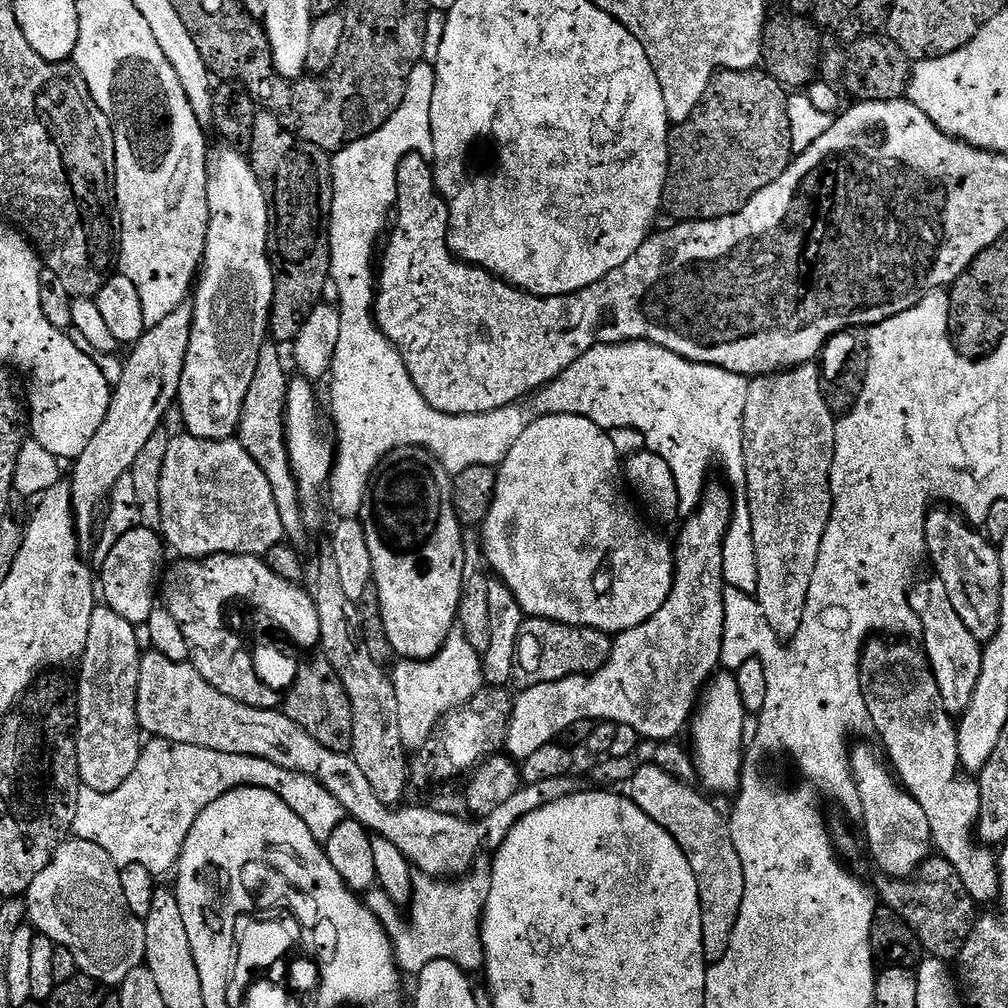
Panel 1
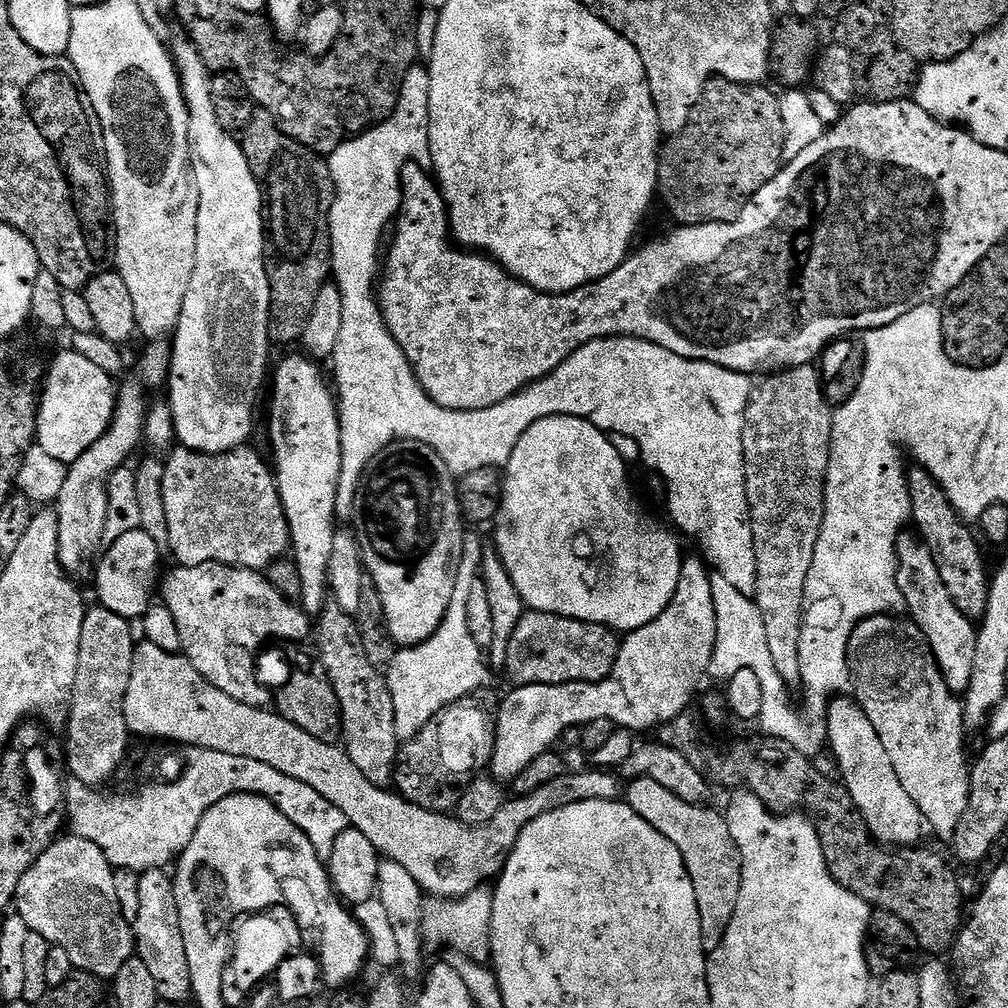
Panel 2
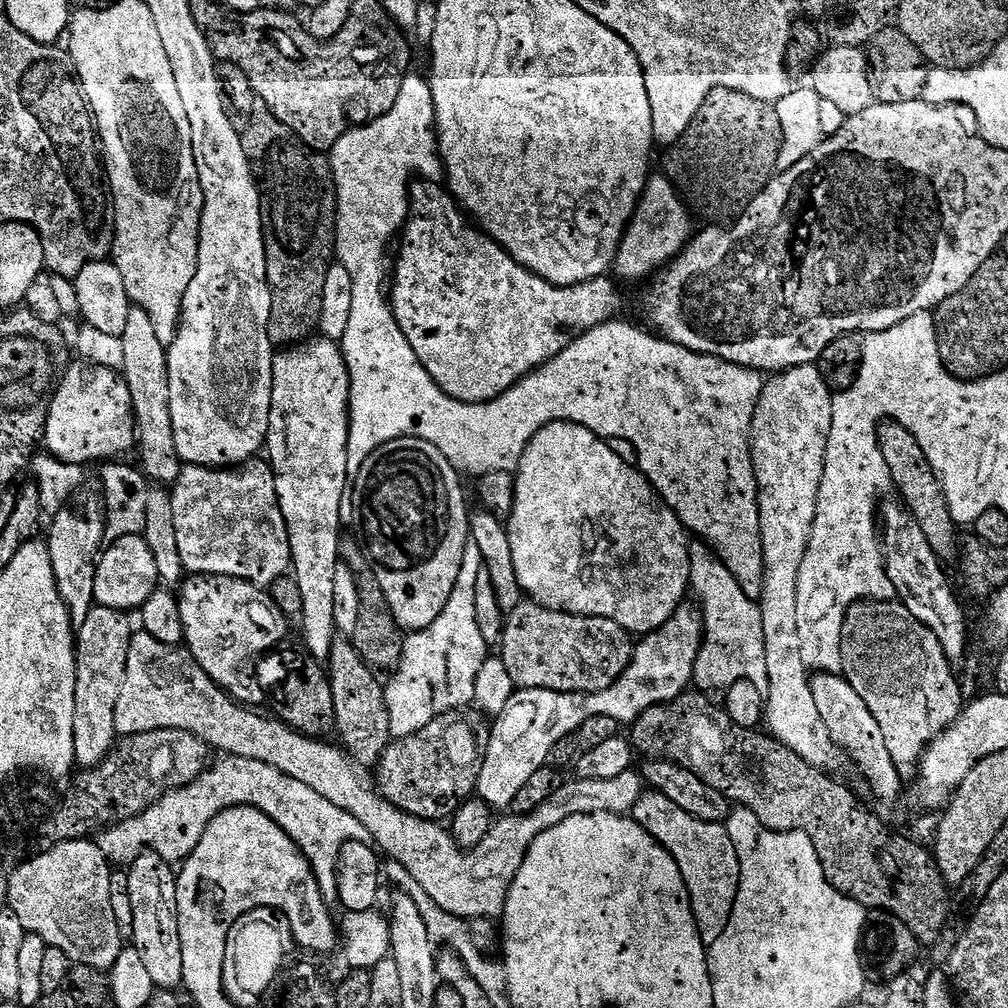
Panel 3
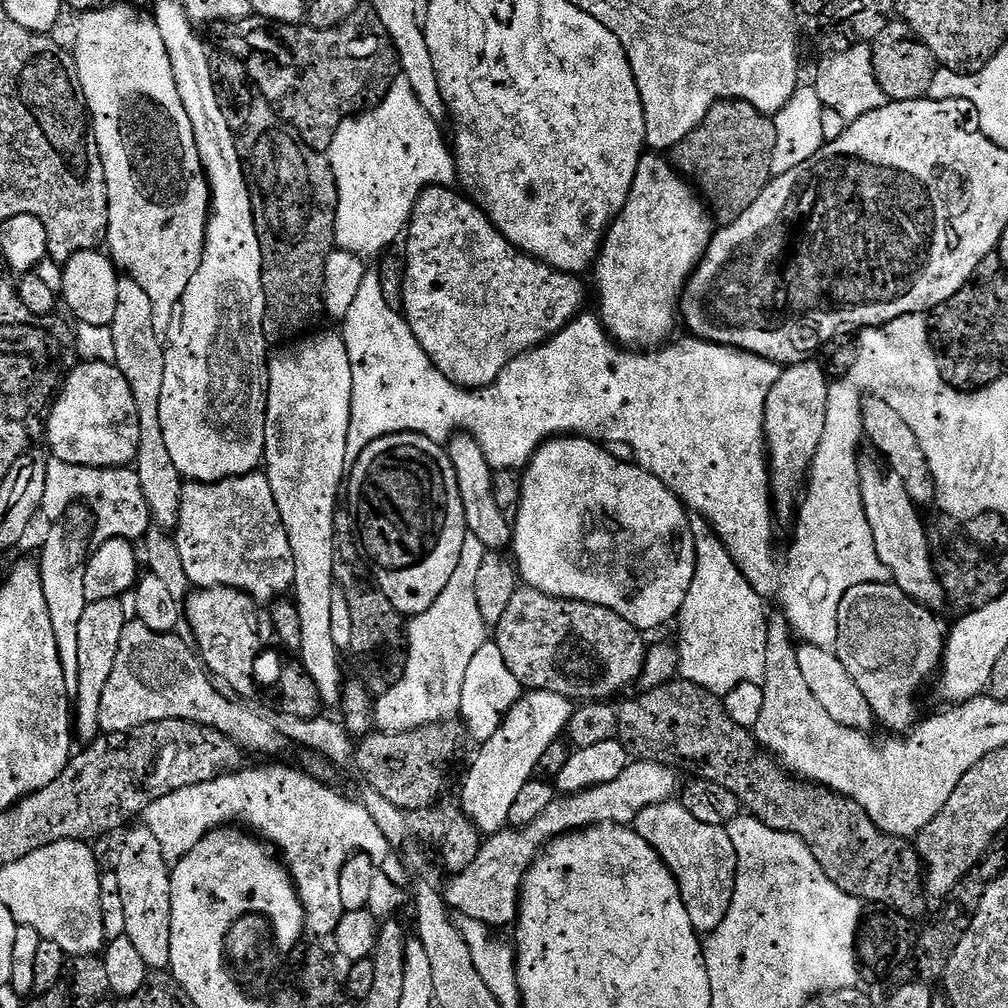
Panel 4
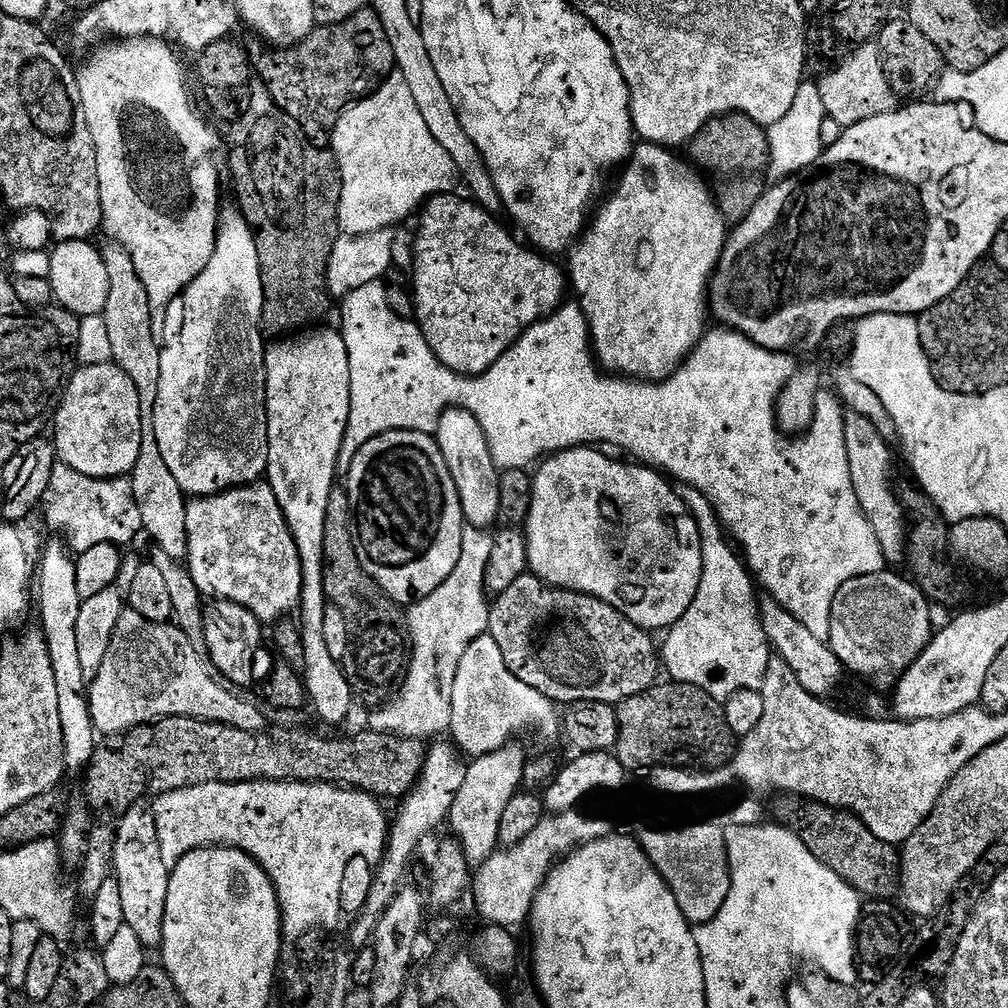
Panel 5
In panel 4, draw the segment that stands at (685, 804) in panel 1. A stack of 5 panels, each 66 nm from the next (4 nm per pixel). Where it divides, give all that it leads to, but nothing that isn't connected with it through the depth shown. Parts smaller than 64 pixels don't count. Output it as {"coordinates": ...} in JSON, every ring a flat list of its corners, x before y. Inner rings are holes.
{"coordinates":[[675,799,646,806,646,810,632,820,631,827,650,842,678,882,686,914,690,914,690,926,694,926,696,935,701,938,711,936,718,926,722,926,722,918,726,918,730,910,736,885,736,851,727,827,716,828,698,822,698,818]]}

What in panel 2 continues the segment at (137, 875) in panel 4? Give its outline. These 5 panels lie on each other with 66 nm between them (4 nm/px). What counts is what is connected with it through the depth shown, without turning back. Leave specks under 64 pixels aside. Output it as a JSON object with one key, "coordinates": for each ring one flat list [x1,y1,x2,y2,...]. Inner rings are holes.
{"coordinates":[[151,868,149,872,139,873,138,880,140,882,134,891,134,897,139,901,139,913,134,917,136,956,146,962,163,1003,180,1004,183,1000,191,1001,190,962,186,962,186,942,182,942,182,926,178,918,173,877,165,869]]}

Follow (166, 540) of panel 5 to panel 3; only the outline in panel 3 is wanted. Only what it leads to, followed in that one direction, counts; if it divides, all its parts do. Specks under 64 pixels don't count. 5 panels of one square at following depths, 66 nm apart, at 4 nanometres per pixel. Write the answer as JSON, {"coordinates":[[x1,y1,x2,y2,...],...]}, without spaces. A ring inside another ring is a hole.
{"coordinates":[[135,306,126,318,126,330,119,336,123,347,125,363,122,375,130,390,132,415,136,418,136,444,140,448,139,467,149,481,160,486,176,483,182,461,176,454,174,430,170,422,170,382,168,381,168,353,166,346,158,342,150,318,141,308]]}

